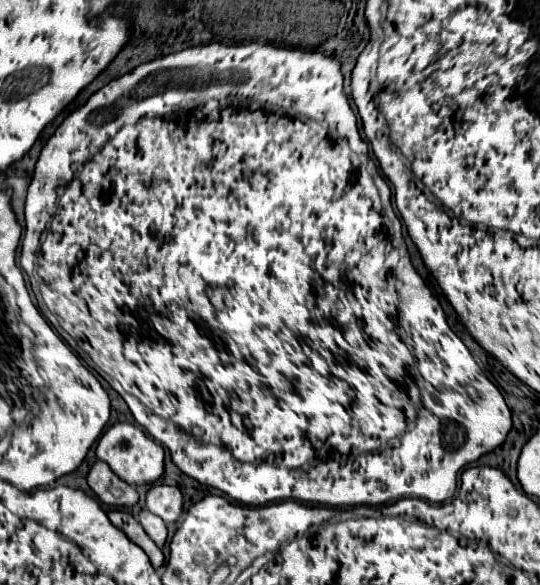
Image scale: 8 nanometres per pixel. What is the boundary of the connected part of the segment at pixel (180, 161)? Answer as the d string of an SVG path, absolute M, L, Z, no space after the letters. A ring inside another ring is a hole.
M212 42L205 44L205 46L185 48L185 50L179 50L179 52L173 52L173 54L167 54L163 58L157 58L157 60L151 60L151 62L145 62L145 64L137 66L135 70L127 72L125 76L121 76L121 78L109 82L107 86L103 86L99 92L95 92L87 100L85 106L81 106L79 110L75 110L73 114L69 114L63 120L63 124L57 128L57 132L43 146L41 156L39 156L37 166L35 166L33 180L29 184L29 190L27 190L25 234L23 234L19 264L29 276L31 290L33 290L39 310L46 320L53 324L58 334L60 330L67 333L61 334L62 339L75 350L78 357L81 360L83 359L89 368L93 368L95 372L99 372L105 378L108 384L125 400L131 414L133 414L133 418L137 420L137 424L141 424L151 434L151 438L155 442L165 446L169 450L169 454L171 454L173 464L183 474L191 476L193 480L197 480L201 484L207 484L207 486L213 486L213 488L221 490L223 494L227 494L229 498L233 498L233 500L237 500L241 504L247 504L247 506L263 506L263 504L275 502L275 500L291 500L291 498L299 500L299 502L325 504L325 506L379 506L379 504L395 502L399 498L423 498L427 502L441 504L441 502L449 500L455 494L455 490L457 490L457 474L465 464L475 462L479 456L495 450L497 446L501 446L505 442L505 438L507 438L507 434L511 430L511 410L507 408L499 388L491 380L487 380L487 376L481 374L481 368L477 366L477 362L471 356L471 352L467 350L467 346L457 338L457 334L448 325L439 300L433 296L433 292L427 286L426 281L411 266L411 259L407 254L407 248L402 236L402 223L397 218L393 208L391 195L390 185L380 173L377 164L370 158L369 146L361 137L358 118L353 114L347 96L343 94L343 74L341 74L339 60L327 58L321 52L307 52L307 50L295 48L275 48L275 46L260 42L243 43L239 44L239 46L225 46L223 43ZM255 100L275 100L275 110L279 110L279 112L275 112L275 110L269 112L269 110L263 110L263 108L255 108ZM141 118L155 118L155 120L143 120L145 126L141 124L141 128L139 128L137 122ZM115 308L139 308L139 312L143 312L143 316L115 316ZM419 400L421 400L421 428L419 428L419 418L417 418Z

